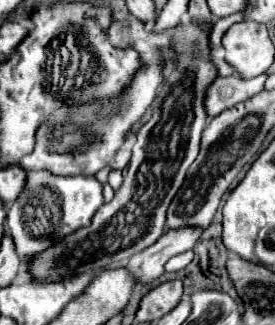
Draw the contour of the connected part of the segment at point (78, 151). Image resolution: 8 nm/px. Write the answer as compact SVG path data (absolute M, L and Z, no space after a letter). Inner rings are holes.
M163 50L141 52L139 62L143 66L139 68L139 72L135 72L131 82L119 96L71 106L71 120L69 106L53 110L53 114L39 126L35 134L33 152L23 156L19 160L19 166L25 170L49 168L55 174L97 174L103 166L111 164L115 152L129 136L133 124L137 124L145 116L155 98L157 86L161 84L167 66L163 60L165 60Z

